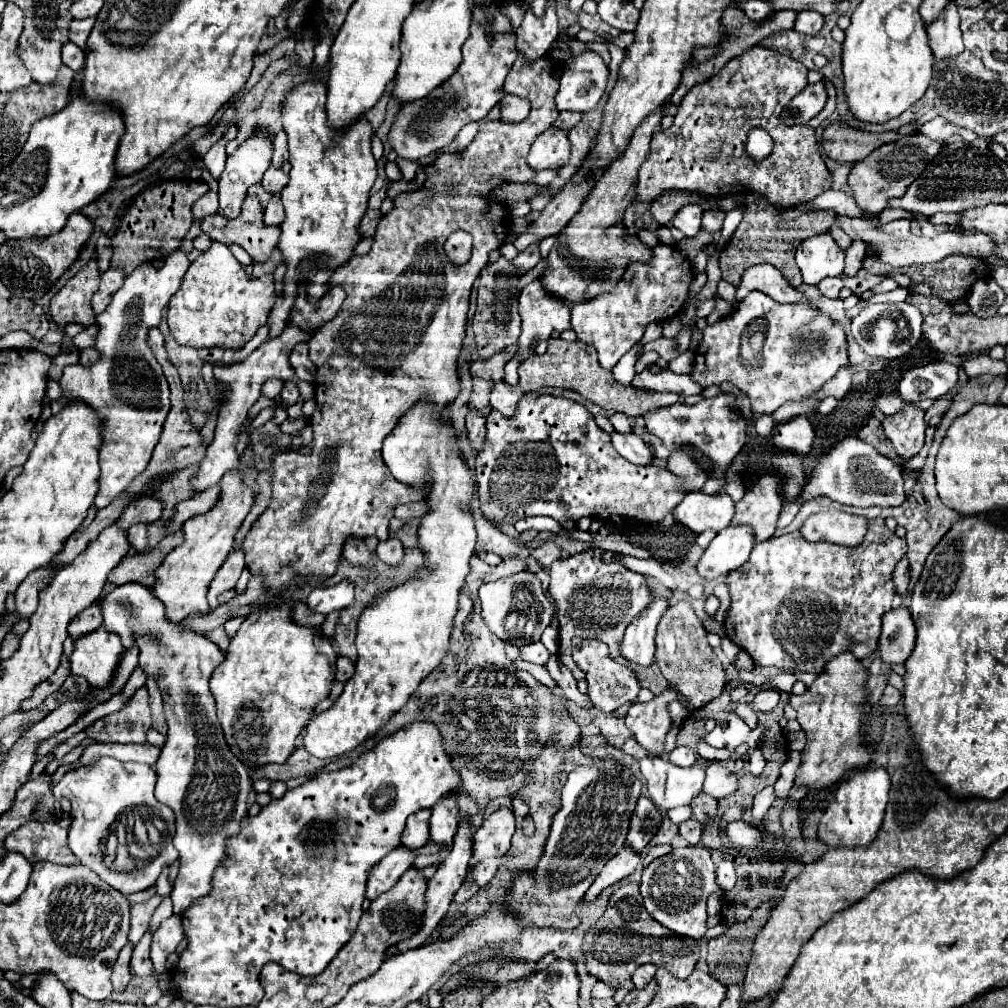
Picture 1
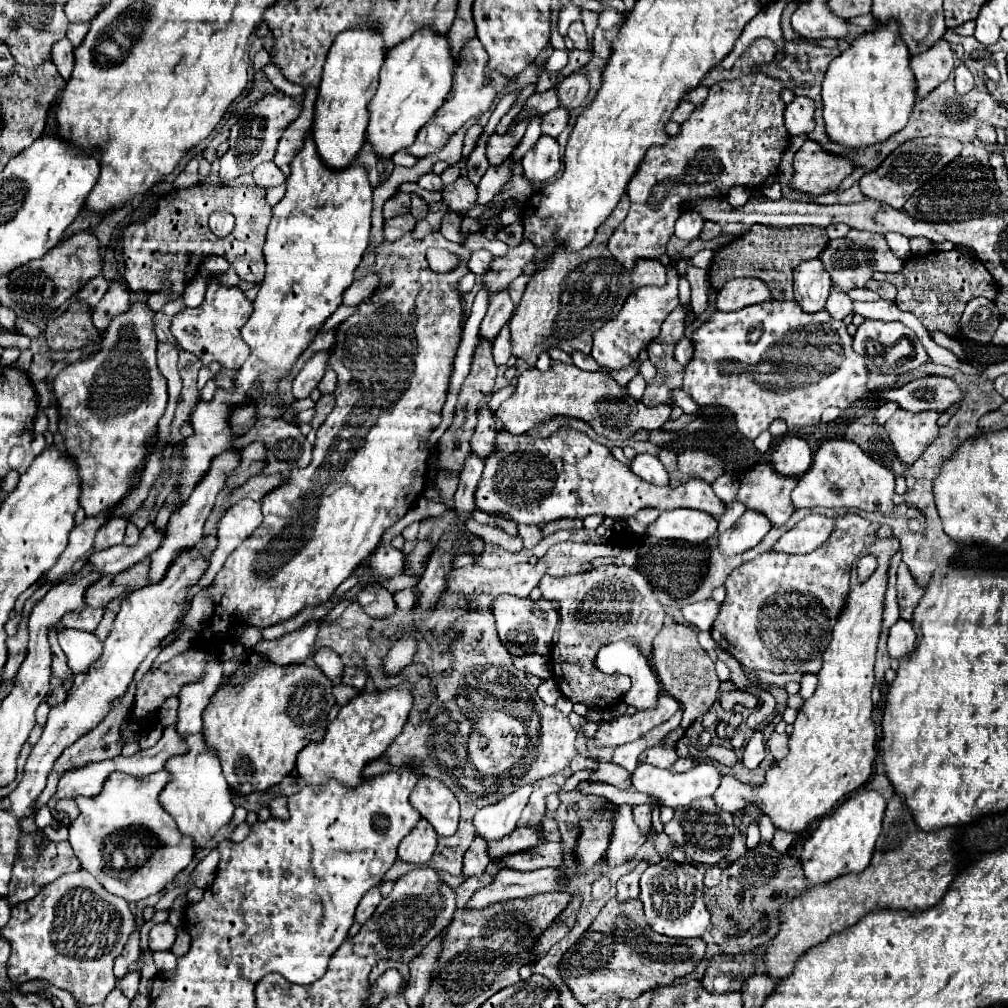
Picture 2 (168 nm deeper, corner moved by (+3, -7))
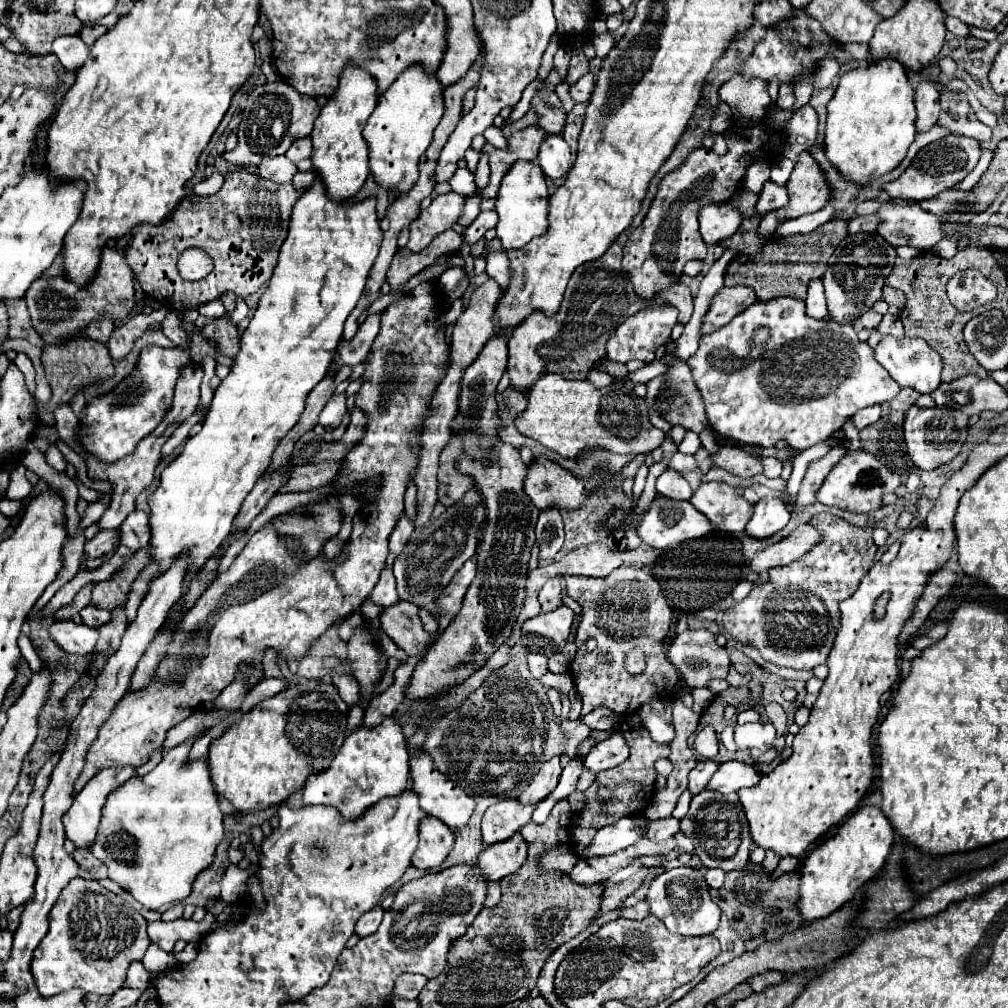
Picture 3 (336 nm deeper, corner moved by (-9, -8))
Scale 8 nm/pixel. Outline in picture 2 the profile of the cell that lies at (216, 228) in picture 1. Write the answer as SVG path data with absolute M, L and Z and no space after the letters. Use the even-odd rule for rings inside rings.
M198 183L188 189L176 189L168 193L160 201L160 209L144 223L132 223L124 229L122 235L122 255L124 255L124 277L132 291L146 291L146 293L158 293L162 289L164 281L170 281L170 297L168 301L178 299L184 293L184 287L194 279L198 273L200 263L208 255L220 255L224 257L232 269L238 273L242 281L248 283L260 283L264 279L264 239L266 229L270 223L270 205L266 203L266 191L258 185L222 185L222 183ZM212 211L230 211L236 217L234 233L228 237L214 237L208 229L208 215Z

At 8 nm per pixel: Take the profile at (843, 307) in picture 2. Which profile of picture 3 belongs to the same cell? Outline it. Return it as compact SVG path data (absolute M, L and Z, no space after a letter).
M868 310L868 312L864 312L862 316L858 316L858 318L854 320L854 328L856 328L856 330L860 330L860 328L872 330L872 328L876 328L876 326L880 324L880 320L882 320L880 314L876 314L874 310Z

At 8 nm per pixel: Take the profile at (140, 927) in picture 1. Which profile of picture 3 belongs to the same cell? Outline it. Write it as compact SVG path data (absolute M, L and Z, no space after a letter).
M132 962L130 968L128 968L126 986L128 986L128 988L146 990L146 988L148 988L148 978L150 978L150 972L142 966L142 962Z

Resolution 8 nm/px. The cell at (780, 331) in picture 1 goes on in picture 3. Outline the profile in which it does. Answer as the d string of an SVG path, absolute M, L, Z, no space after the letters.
M798 298L760 300L746 308L726 326L712 334L704 334L700 338L700 348L688 360L688 366L706 404L708 422L716 432L764 448L776 446L778 440L788 440L798 452L840 430L844 418L854 416L858 410L876 402L892 400L900 390L888 370L878 364L872 348L858 340L854 326L840 324L830 316L814 320L806 316L806 304Z

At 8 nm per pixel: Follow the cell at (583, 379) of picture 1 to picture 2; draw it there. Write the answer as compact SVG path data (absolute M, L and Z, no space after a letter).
M554 361L550 371L538 371L528 369L518 377L516 389L510 399L506 399L500 409L496 411L496 417L504 423L504 427L514 433L522 435L552 417L574 417L586 421L598 435L612 439L612 441L626 441L634 437L638 431L656 431L660 429L668 417L672 407L670 405L658 405L658 407L646 407L642 401L632 399L624 387L620 387L610 375L598 371L588 373L574 365L564 365Z

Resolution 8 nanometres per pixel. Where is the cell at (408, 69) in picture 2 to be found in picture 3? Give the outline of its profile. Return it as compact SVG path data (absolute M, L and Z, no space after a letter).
M422 64L408 66L392 82L392 86L378 98L378 106L368 118L368 124L362 132L370 148L370 172L374 174L378 184L382 184L388 190L394 190L396 194L410 190L410 186L418 180L418 160L430 146L432 132L438 126L442 114L444 114L444 90L442 90L442 82L438 82L436 72L428 72Z

